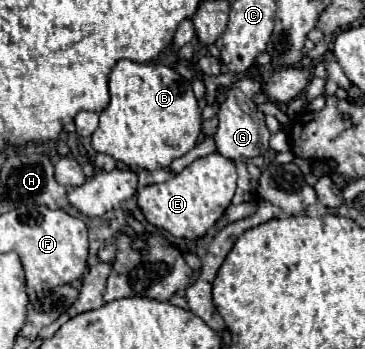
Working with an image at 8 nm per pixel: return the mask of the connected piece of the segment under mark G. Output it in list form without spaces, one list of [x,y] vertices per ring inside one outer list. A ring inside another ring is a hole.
[[[240,78],[236,84],[232,84],[224,96],[224,100],[220,102],[220,112],[218,112],[218,128],[214,134],[214,142],[216,142],[216,150],[218,154],[222,154],[228,160],[238,160],[238,158],[254,158],[260,156],[268,150],[268,140],[270,140],[270,132],[262,120],[262,112],[256,108],[254,102],[254,94],[258,94],[262,90],[262,84],[250,78]],[[232,88],[240,88],[248,100],[250,100],[250,110],[252,114],[246,114],[240,110],[240,106],[236,104],[236,98],[232,94]]]

